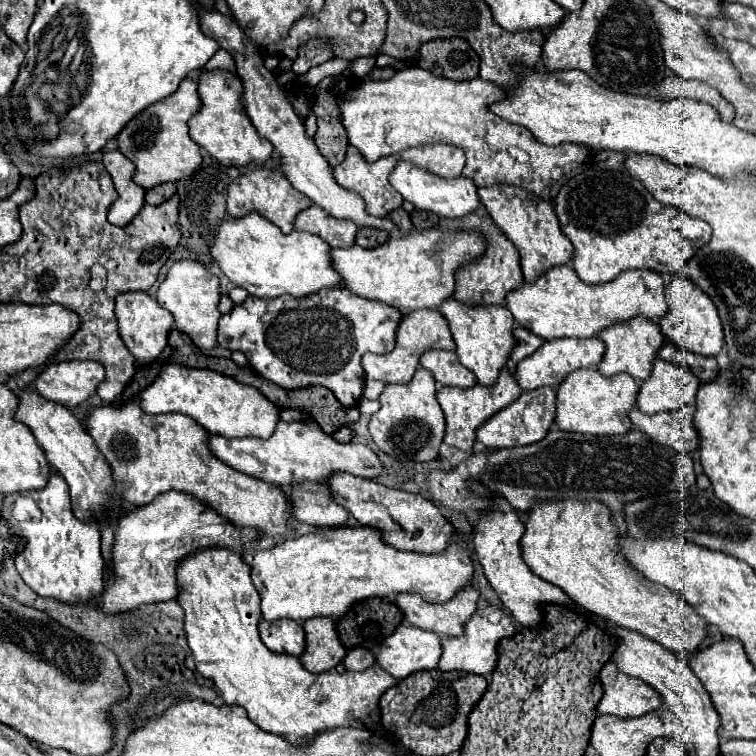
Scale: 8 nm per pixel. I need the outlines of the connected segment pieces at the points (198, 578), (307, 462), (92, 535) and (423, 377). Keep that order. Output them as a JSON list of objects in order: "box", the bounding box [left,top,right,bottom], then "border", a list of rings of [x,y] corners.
[{"box":[178,548,396,746],"border":[[[212,548],[210,552],[196,552],[196,556],[188,556],[188,558],[180,560],[180,566],[178,566],[178,584],[180,584],[178,602],[180,602],[180,606],[186,612],[186,626],[184,628],[186,628],[186,638],[188,638],[188,646],[192,650],[196,668],[198,668],[198,672],[202,676],[214,680],[214,684],[220,690],[220,694],[222,694],[222,698],[224,698],[226,704],[236,704],[236,706],[246,708],[248,718],[252,718],[260,728],[264,728],[268,732],[274,732],[274,734],[280,734],[286,740],[290,740],[292,744],[296,744],[296,746],[304,746],[312,736],[316,736],[322,730],[330,730],[330,728],[340,728],[340,726],[354,726],[354,728],[370,728],[372,726],[372,728],[376,728],[376,724],[380,722],[378,700],[380,700],[380,696],[388,688],[392,688],[396,684],[396,678],[392,674],[388,674],[386,670],[382,670],[378,664],[374,664],[372,668],[368,668],[364,672],[344,672],[344,674],[338,674],[336,670],[330,670],[330,672],[322,672],[322,674],[312,674],[312,672],[308,672],[300,664],[298,658],[292,658],[292,656],[282,656],[280,658],[280,654],[270,652],[264,646],[264,642],[260,640],[260,632],[258,632],[258,622],[260,622],[260,616],[262,616],[260,614],[260,596],[258,596],[258,592],[256,592],[256,588],[254,588],[254,584],[250,580],[250,568],[248,568],[248,564],[240,556],[236,556],[236,552],[228,552],[226,548]]]},{"box":[208,420,382,486],"border":[[[280,420],[276,432],[268,438],[242,436],[242,438],[224,438],[220,434],[208,436],[208,450],[222,460],[226,466],[240,470],[248,476],[260,478],[270,484],[288,486],[292,482],[324,482],[332,472],[350,472],[360,478],[374,478],[382,472],[378,456],[364,444],[340,444],[334,436],[322,432],[316,422],[284,422]]]},{"box":[7,474,104,604],"border":[[[52,474],[46,488],[44,490],[26,491],[15,494],[26,494],[30,498],[34,498],[34,502],[38,504],[38,508],[42,510],[42,518],[38,520],[24,520],[24,522],[7,522],[12,526],[12,532],[18,536],[26,538],[26,550],[16,552],[14,562],[16,568],[22,576],[22,580],[38,594],[44,598],[54,598],[58,602],[64,604],[86,604],[94,598],[98,598],[104,592],[104,560],[100,554],[100,530],[96,522],[84,524],[80,520],[76,520],[76,516],[70,510],[70,498],[68,498],[68,486],[64,484],[64,478],[60,478],[58,474]]]},{"box":[370,368,444,462],"border":[[[418,368],[408,384],[388,384],[380,396],[382,408],[370,418],[370,434],[380,450],[402,462],[430,462],[438,458],[438,446],[444,438],[444,416],[436,400],[436,380],[424,368]]]}]

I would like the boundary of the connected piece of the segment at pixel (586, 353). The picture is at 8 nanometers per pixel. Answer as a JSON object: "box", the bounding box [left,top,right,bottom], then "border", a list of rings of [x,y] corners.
{"box":[516,338,604,390],"border":[[[556,338],[544,342],[532,356],[524,358],[516,370],[516,382],[522,390],[536,390],[542,386],[558,388],[558,384],[578,368],[596,368],[604,356],[604,342],[600,338]]]}

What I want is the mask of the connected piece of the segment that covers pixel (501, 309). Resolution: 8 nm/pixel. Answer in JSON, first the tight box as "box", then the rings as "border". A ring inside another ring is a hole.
{"box":[440,298,514,386],"border":[[[448,298],[440,308],[442,316],[450,324],[450,332],[456,340],[456,354],[460,362],[474,372],[478,378],[478,384],[482,386],[494,386],[498,380],[500,370],[506,366],[506,360],[514,348],[514,316],[506,306],[496,306],[496,308],[464,308],[460,306],[458,300]]]}

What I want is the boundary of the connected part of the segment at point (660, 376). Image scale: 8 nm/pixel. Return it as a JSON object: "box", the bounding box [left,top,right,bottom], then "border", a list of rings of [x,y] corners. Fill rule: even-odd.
{"box":[636,358,700,414],"border":[[[658,358],[650,378],[640,386],[636,404],[644,414],[672,412],[692,404],[698,388],[700,380],[690,370]]]}

